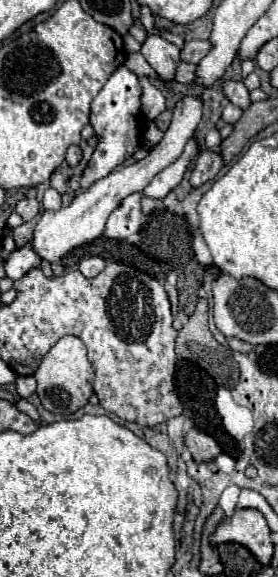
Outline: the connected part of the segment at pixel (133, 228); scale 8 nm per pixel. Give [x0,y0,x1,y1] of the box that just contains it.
[104,192,142,240]

